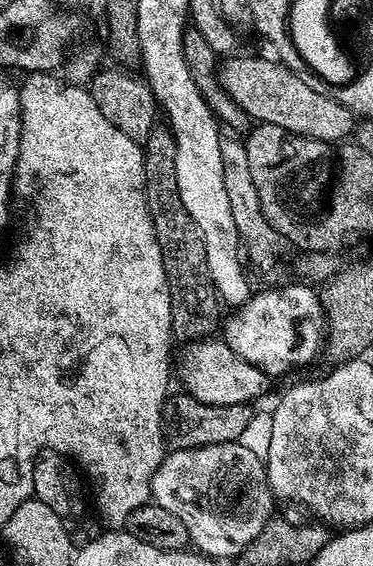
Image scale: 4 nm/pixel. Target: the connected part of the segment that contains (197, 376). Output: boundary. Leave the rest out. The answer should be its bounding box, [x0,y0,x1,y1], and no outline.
[181,337,271,407]

